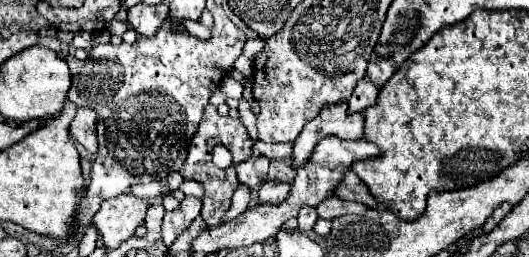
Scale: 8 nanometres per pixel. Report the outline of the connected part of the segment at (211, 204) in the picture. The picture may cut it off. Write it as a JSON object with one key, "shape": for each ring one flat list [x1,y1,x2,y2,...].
{"shape":[[208,104,204,108,204,116,200,120,200,126,198,126,198,132,192,136,192,142,190,142,190,148,188,148,188,158,184,162,184,166,180,168,180,174,184,178,192,178,192,180,198,180,206,194,202,198,202,218,214,226,214,224,222,224,222,216,224,212,230,208,230,198,232,198,232,192,236,190,238,186,238,178,236,178,236,170,234,166,230,166,228,170,220,170,212,164,212,148,216,144,224,144,226,148,230,148,232,152,232,158,234,158,234,164,238,162,244,162,252,156,252,140,246,132,246,126,240,126,240,120,232,118,232,116,220,116,216,112,216,106]]}

